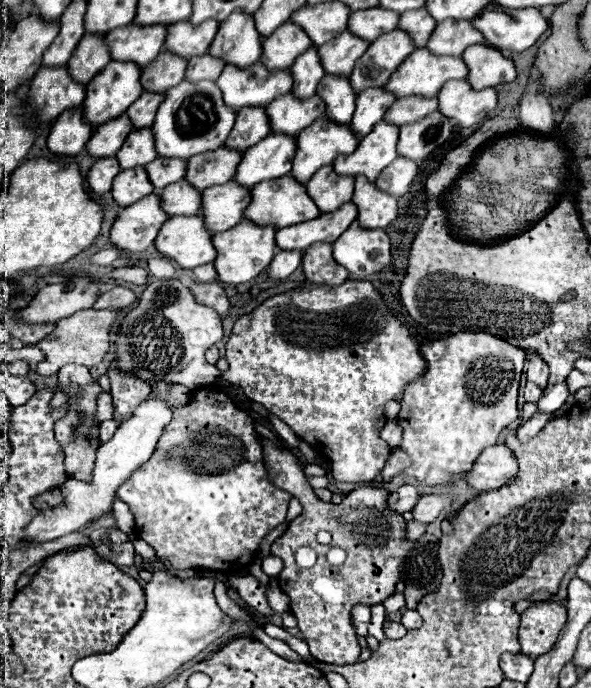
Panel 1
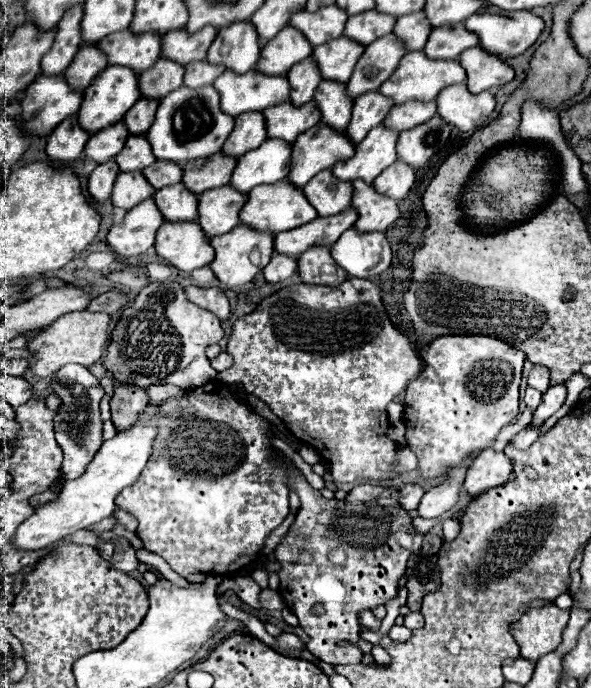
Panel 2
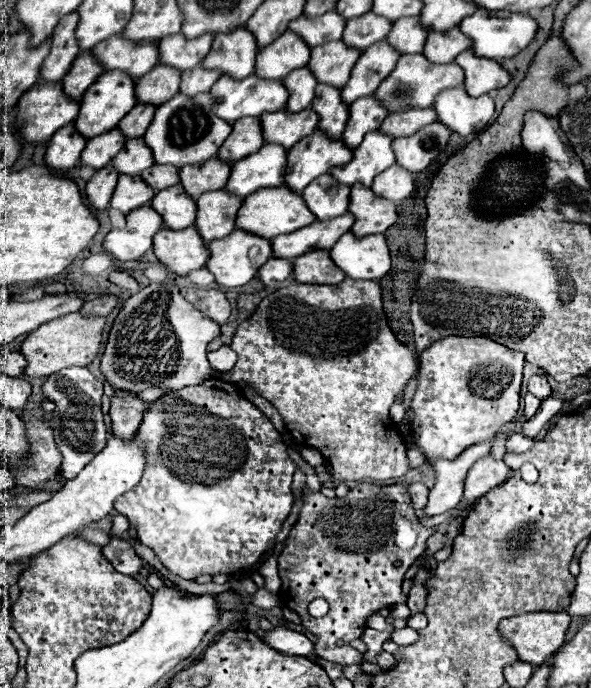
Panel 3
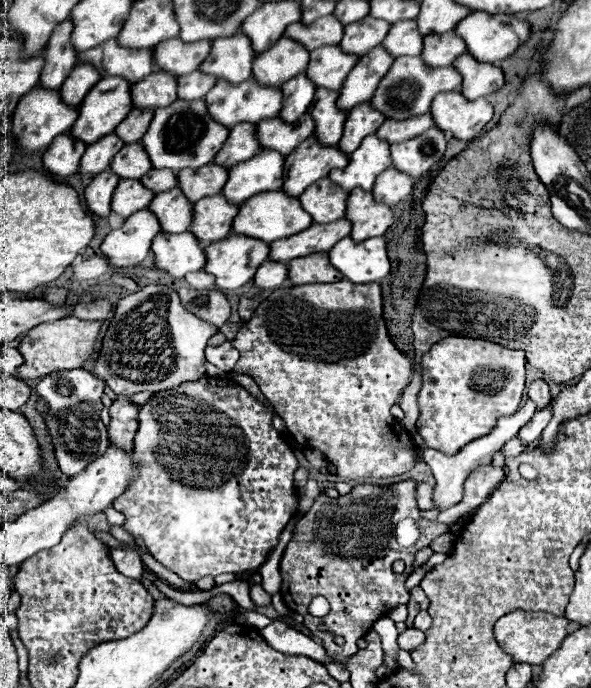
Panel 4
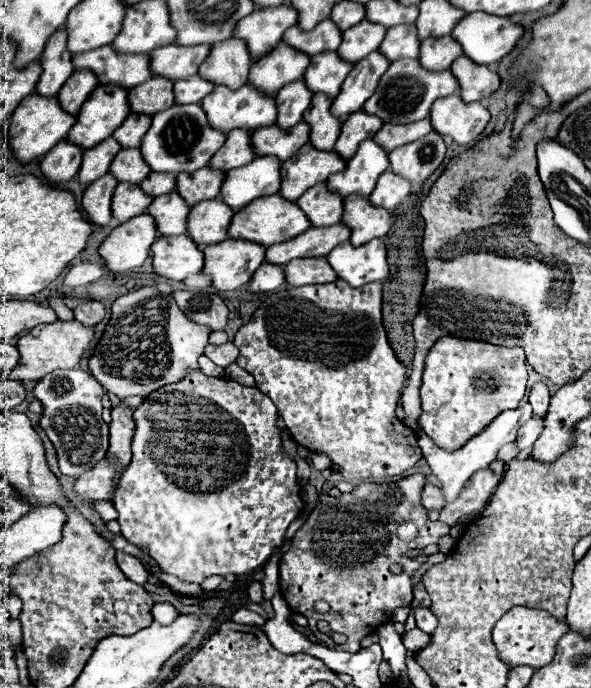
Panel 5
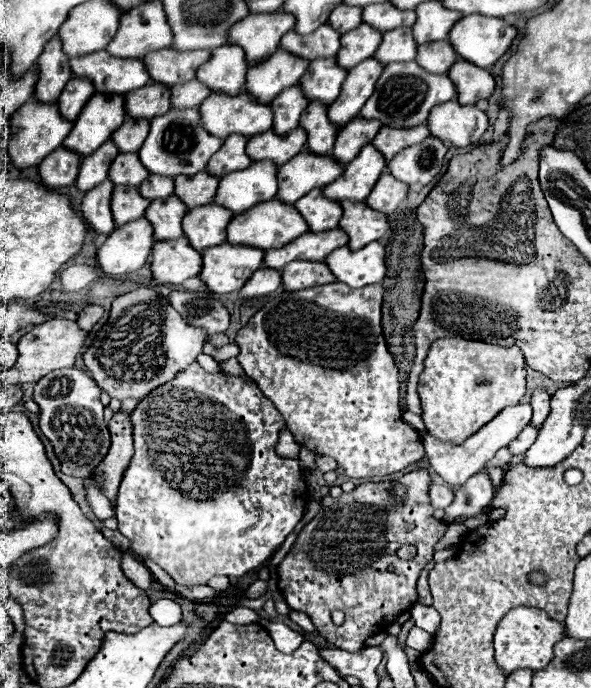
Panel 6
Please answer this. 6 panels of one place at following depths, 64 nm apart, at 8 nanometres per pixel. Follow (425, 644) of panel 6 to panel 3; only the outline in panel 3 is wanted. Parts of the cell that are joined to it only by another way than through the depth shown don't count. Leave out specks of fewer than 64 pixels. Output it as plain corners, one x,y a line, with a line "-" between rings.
402,628
402,630
394,630
394,634
392,634
392,640
398,644
398,646
410,646
410,644
414,644
414,642
418,642
418,638
420,638
420,634
416,632
416,630
412,630
412,628

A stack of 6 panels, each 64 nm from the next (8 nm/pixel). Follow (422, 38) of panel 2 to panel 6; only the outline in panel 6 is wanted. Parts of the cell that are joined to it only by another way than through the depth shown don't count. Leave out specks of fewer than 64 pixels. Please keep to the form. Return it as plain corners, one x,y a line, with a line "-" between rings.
412,28
408,30
390,30
384,34
382,44
378,46
374,58
380,64
390,64
390,62
410,62
416,58
416,44
412,38

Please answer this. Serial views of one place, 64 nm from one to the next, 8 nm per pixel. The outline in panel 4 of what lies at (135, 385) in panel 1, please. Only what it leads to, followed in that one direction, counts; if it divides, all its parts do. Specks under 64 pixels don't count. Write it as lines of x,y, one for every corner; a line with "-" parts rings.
116,398
110,406
110,424
108,424
108,432
110,432
110,444
124,450
126,454
132,452
132,442
134,442
134,434
138,430
138,414
140,406
132,404
128,398

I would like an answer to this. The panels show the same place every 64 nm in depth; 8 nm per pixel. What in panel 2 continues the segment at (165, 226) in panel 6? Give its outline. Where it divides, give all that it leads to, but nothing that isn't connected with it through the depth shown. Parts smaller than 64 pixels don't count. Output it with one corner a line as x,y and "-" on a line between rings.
166,186
154,194
166,222
192,222
198,218
198,198
180,186

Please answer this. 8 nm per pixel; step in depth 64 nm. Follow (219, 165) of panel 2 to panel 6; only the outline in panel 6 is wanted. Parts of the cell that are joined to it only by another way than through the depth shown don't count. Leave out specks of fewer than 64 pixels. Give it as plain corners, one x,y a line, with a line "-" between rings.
204,170
192,178
174,178
174,194
188,206
188,210
210,204
218,190
218,178
208,178

